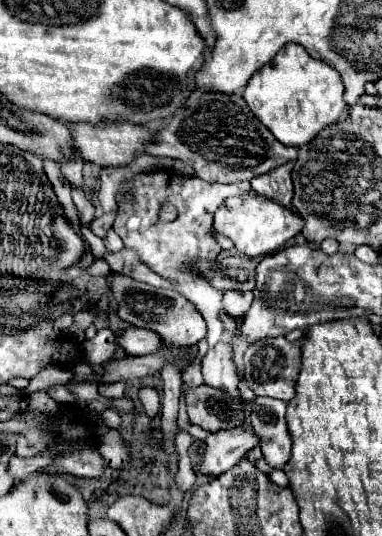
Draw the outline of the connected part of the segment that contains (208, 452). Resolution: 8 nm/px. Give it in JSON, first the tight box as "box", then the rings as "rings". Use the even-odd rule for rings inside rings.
{"box":[199,425,259,477],"rings":[[[249,425],[237,427],[237,429],[219,429],[219,431],[211,433],[205,439],[205,443],[207,443],[207,447],[205,447],[199,471],[209,477],[229,471],[233,465],[239,463],[239,459],[249,449],[259,445],[259,441],[253,435]]]}

